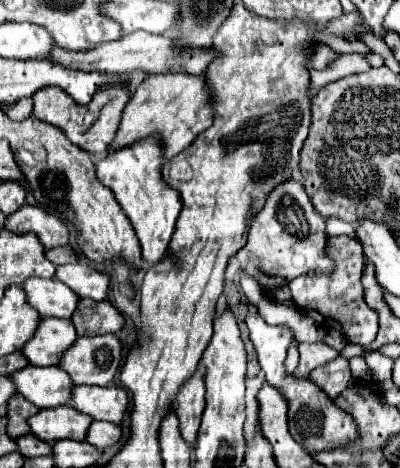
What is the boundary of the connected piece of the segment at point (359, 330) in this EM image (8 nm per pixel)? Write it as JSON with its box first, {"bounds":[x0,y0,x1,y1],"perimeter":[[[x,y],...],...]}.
{"bounds":[291,236,379,344],"perimeter":[[[329,236],[325,244],[325,254],[335,264],[333,272],[315,270],[313,274],[303,274],[291,282],[291,294],[299,308],[307,310],[307,314],[325,328],[339,330],[349,344],[371,344],[377,336],[379,322],[377,312],[367,306],[363,298],[361,286],[361,268],[363,268],[363,252],[359,252],[361,244],[351,240],[349,236]]]}

